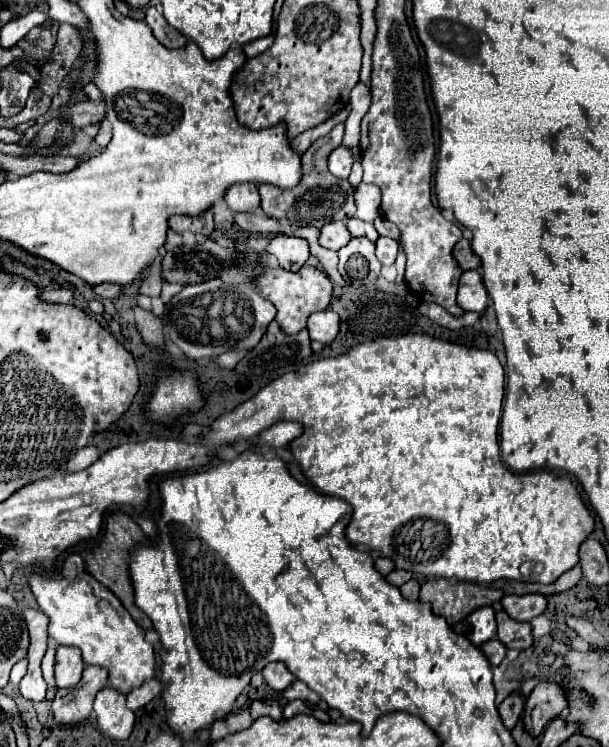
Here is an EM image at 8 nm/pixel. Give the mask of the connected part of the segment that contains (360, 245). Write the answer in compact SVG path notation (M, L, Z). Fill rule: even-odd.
M352 239L338 251L338 257L338 271L348 283L370 285L380 275L380 261L374 255L374 243L368 239Z

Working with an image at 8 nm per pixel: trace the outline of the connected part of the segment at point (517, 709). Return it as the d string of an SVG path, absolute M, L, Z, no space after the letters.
M512 693L498 707L500 719L502 719L502 723L504 723L506 729L514 729L514 725L518 723L518 719L522 715L522 709L524 709L524 699L526 697L522 697L520 693Z

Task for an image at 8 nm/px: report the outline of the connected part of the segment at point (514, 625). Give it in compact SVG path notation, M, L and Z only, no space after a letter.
M496 613L496 639L504 643L508 649L528 649L532 645L532 629L530 623L520 623L508 617L508 613Z

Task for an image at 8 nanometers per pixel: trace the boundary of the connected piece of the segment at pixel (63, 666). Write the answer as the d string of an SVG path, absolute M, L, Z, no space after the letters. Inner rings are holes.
M60 645L54 663L54 681L58 687L74 687L82 679L84 663L76 647Z

